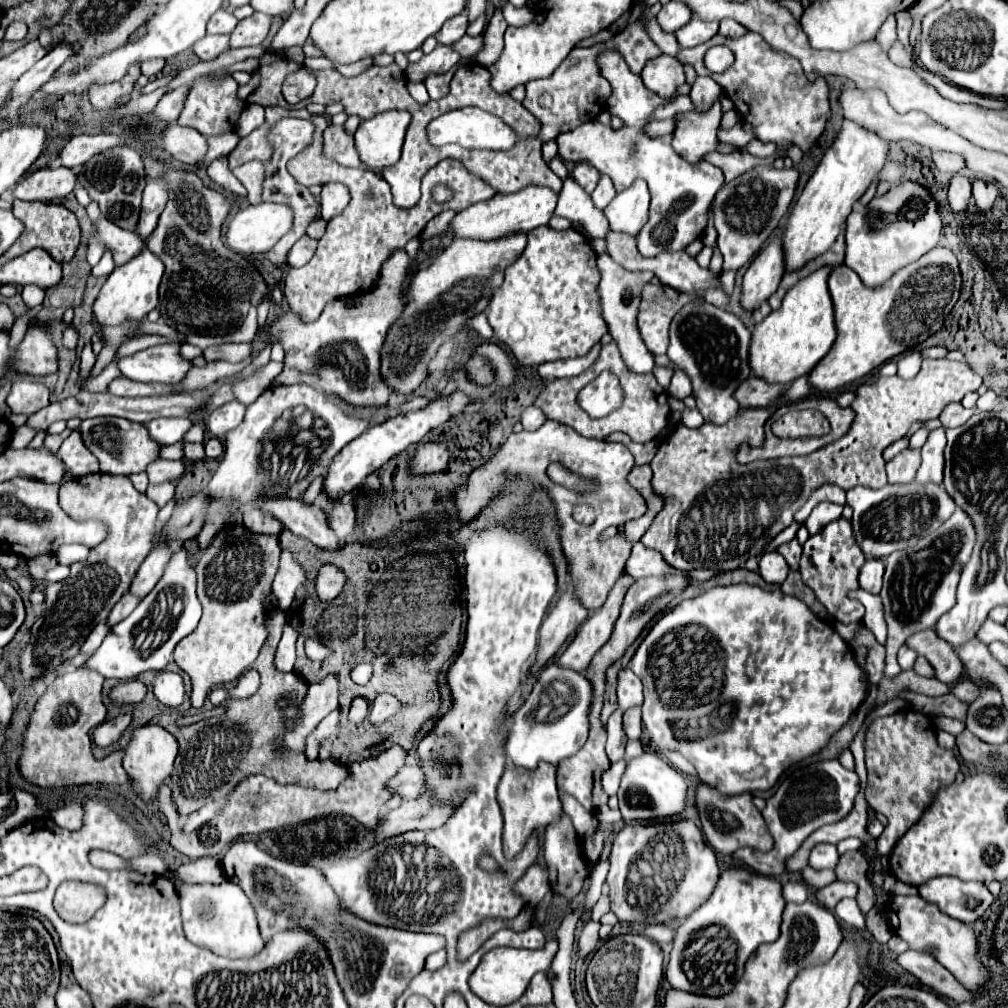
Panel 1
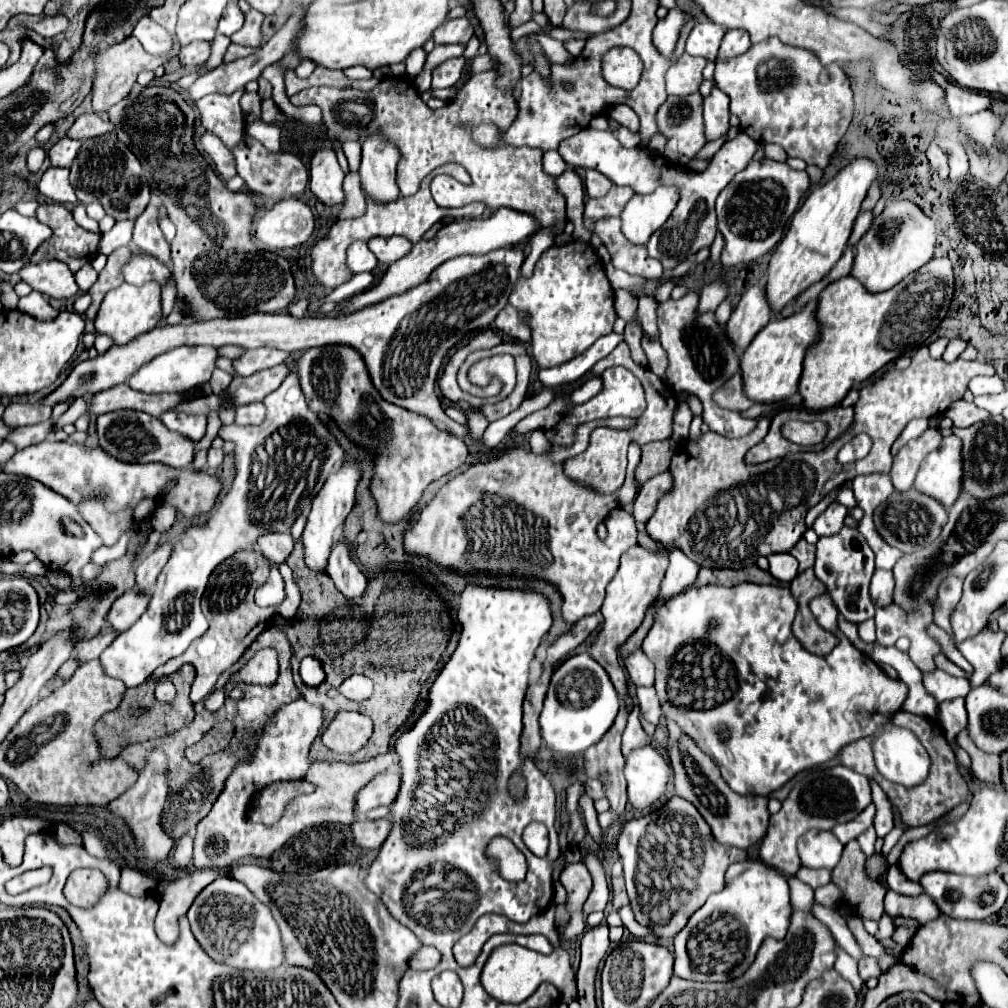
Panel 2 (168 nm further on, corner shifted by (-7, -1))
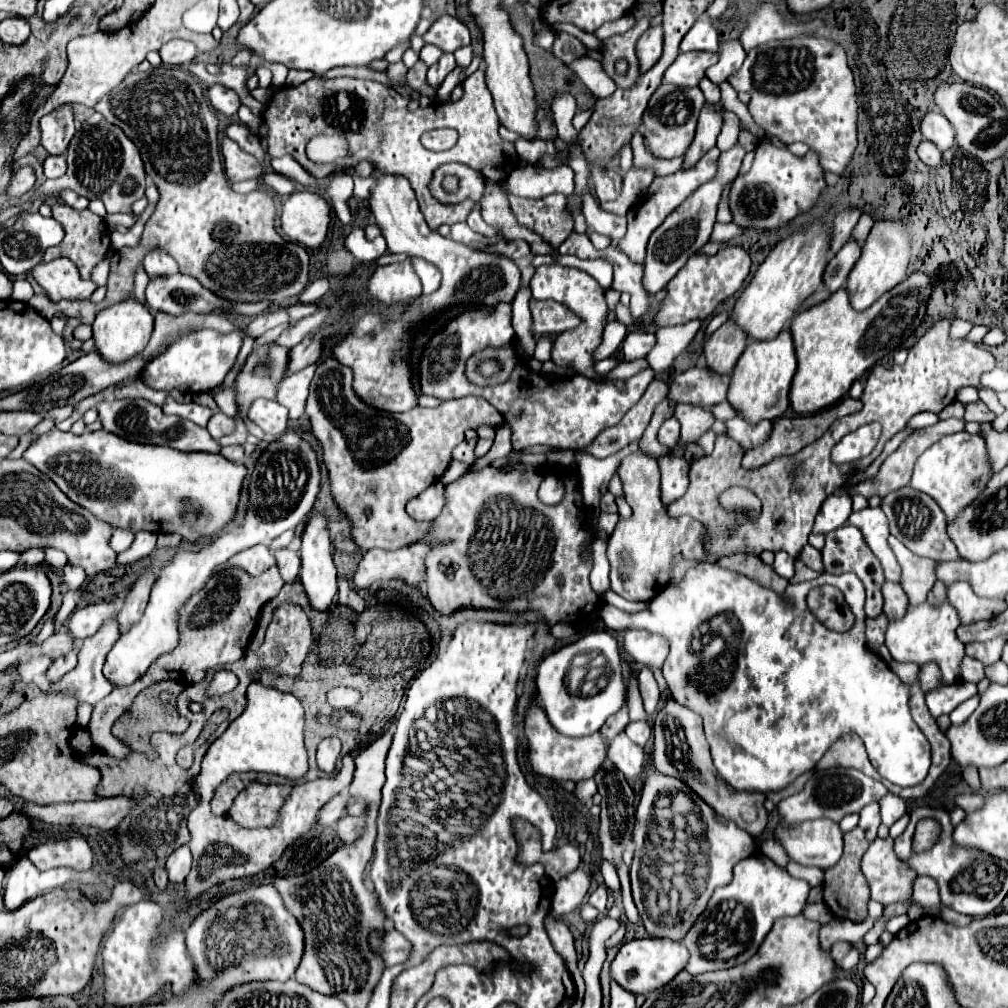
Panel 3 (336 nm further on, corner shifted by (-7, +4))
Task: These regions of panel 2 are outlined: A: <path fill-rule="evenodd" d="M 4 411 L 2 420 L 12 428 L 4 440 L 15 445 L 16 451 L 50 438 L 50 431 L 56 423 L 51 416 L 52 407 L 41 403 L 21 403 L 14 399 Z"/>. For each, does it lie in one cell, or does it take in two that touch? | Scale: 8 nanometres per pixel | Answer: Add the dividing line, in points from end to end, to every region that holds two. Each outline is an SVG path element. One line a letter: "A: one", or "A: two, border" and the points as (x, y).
A: two, border (52, 418), (29, 425), (20, 425), (12, 429)

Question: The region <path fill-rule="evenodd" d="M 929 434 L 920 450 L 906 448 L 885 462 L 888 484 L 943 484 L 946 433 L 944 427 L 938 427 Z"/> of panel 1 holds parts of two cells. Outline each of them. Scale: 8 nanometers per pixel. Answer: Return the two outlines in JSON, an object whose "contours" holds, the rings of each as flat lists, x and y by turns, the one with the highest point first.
{"contours":[[[944,427,929,432,924,446,921,447,921,464,915,482,920,484,943,484,945,466,944,452,947,444]],[[904,449,892,460,885,462,888,484,915,482,921,464,921,450]]]}

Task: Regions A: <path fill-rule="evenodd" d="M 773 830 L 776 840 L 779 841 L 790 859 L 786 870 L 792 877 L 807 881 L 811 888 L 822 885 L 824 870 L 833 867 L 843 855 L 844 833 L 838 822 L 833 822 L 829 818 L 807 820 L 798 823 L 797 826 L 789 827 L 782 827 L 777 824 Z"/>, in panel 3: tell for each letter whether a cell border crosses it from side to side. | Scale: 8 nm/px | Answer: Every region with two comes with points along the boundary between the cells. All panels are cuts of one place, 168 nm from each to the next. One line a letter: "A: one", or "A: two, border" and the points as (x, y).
A: two, border (790, 861), (793, 860), (804, 865), (818, 866), (823, 870)

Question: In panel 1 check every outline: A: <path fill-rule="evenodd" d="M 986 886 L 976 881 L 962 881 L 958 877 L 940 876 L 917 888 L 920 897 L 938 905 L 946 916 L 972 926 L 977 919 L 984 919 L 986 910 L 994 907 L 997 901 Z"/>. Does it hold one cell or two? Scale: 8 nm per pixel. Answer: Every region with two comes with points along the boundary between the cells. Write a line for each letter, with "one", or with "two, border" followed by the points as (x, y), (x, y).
A: one

